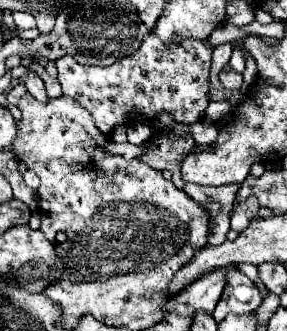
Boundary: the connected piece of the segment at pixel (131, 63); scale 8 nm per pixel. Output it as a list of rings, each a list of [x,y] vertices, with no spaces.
[[[150,31],[136,53],[116,61],[110,67],[80,65],[66,55],[56,61],[58,81],[66,97],[78,99],[90,111],[96,127],[110,133],[116,125],[148,123],[150,119],[168,113],[174,121],[196,123],[202,119],[208,99],[208,71],[214,47],[208,41],[184,39],[182,43],[162,43]]]

